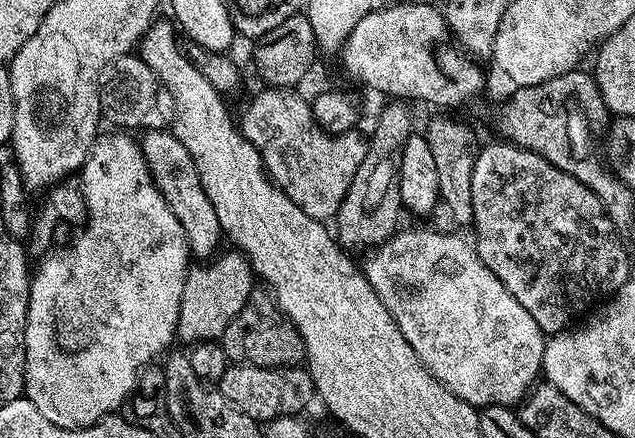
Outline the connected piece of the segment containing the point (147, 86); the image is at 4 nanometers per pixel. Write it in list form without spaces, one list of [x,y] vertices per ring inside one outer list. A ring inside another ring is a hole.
[[[131,53],[116,57],[109,63],[100,77],[100,105],[103,116],[115,123],[115,128],[139,127],[139,132],[165,131],[174,121],[172,93],[156,77],[141,57]]]

